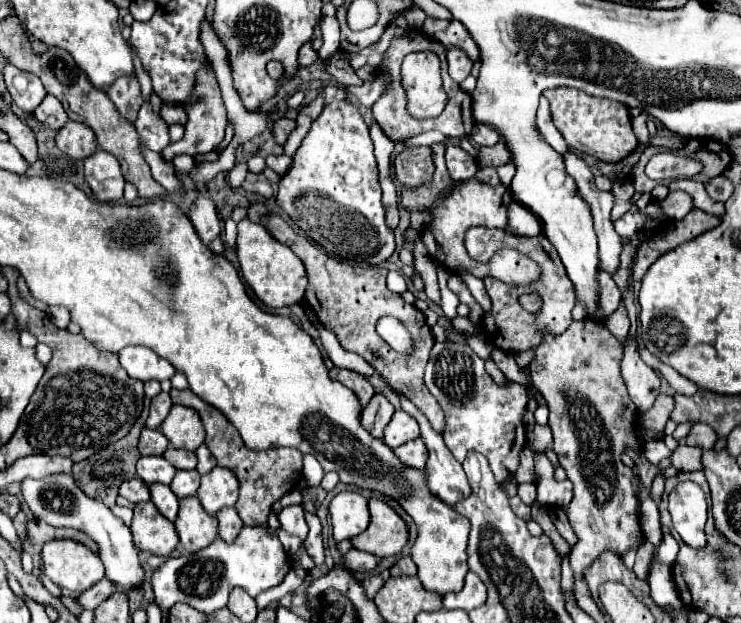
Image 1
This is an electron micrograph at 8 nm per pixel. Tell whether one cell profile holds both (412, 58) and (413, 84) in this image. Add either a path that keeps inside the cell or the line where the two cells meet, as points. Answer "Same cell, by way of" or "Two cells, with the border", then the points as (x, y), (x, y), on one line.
Same cell, by way of (410, 71)

